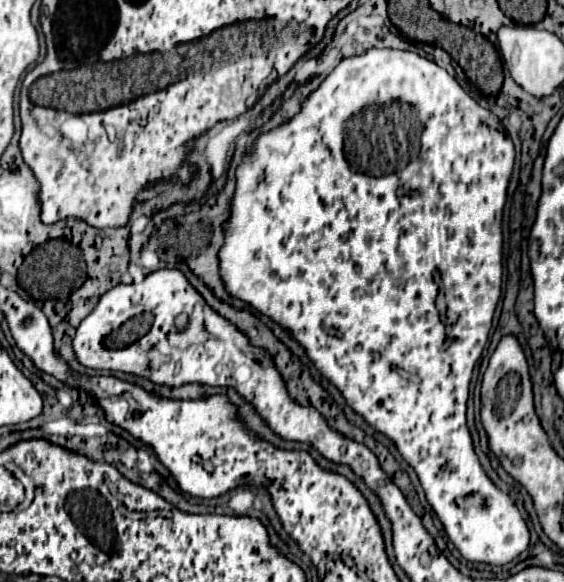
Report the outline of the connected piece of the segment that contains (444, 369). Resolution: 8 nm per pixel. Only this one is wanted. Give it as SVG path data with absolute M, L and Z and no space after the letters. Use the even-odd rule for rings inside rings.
M370 47L362 55L352 55L342 59L336 69L320 83L320 87L304 99L300 105L300 111L286 123L260 133L250 153L246 153L236 167L236 189L234 197L230 201L230 217L220 225L224 241L218 251L218 271L222 277L222 283L226 291L262 315L270 317L274 323L284 327L294 341L304 347L306 357L310 363L314 363L320 371L320 375L332 383L344 401L352 407L354 413L358 413L370 427L374 427L378 433L388 437L398 453L404 457L404 461L416 471L420 485L426 493L426 501L436 511L438 519L444 525L444 531L448 539L454 543L454 547L460 551L460 555L466 561L472 563L488 563L488 565L506 565L514 561L530 541L528 525L522 519L518 507L514 501L502 493L482 471L480 461L474 453L472 437L466 427L466 412L468 401L468 387L472 379L474 365L478 363L484 345L488 341L488 333L492 327L492 315L496 309L496 303L500 299L500 285L502 285L502 209L506 203L506 187L514 169L514 145L510 137L502 129L490 129L480 119L492 117L490 111L482 109L458 83L456 79L442 67L438 67L434 61L420 57L414 51L400 51L400 49L376 49ZM384 101L408 101L416 113L420 113L424 131L422 131L422 149L416 161L410 161L408 167L404 167L398 173L374 177L365 173L354 173L350 169L350 163L344 155L344 125L352 113L358 113L360 109L368 107L370 103L384 103ZM444 289L446 299L446 327L440 321L440 313L436 309L436 295Z

